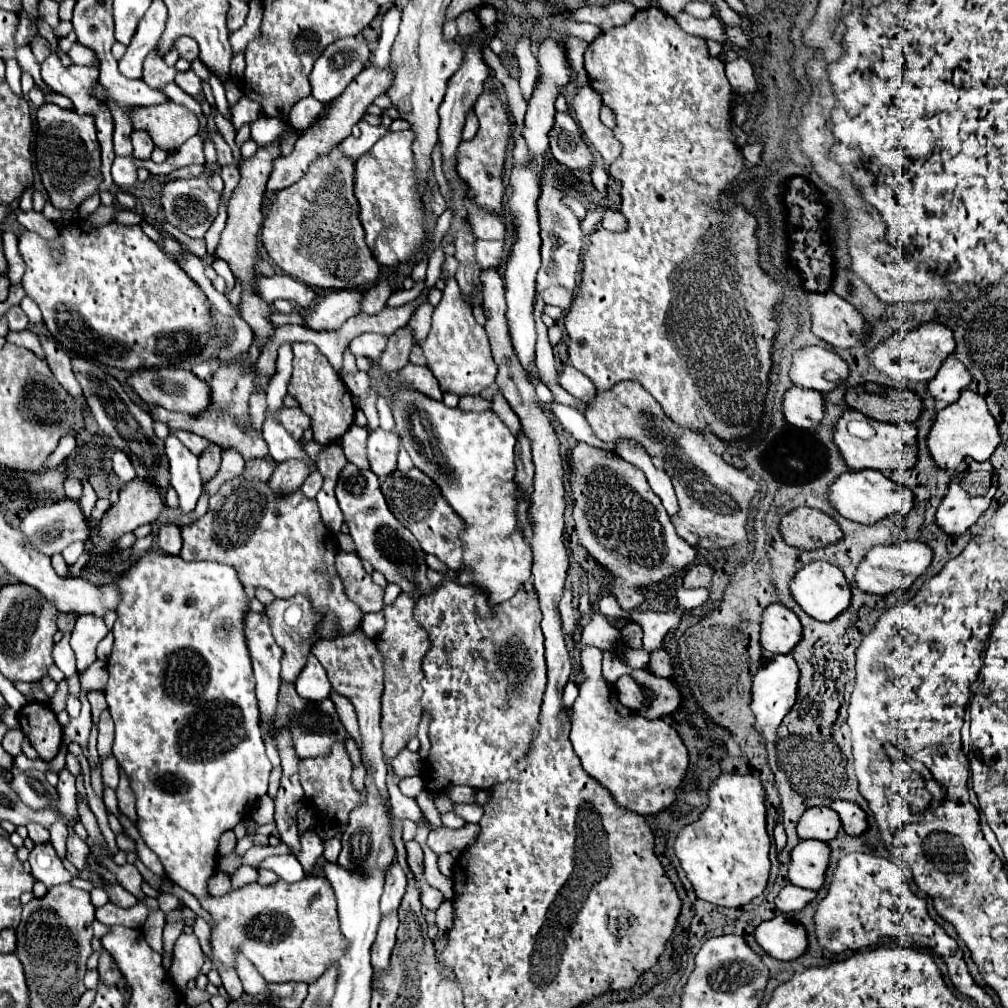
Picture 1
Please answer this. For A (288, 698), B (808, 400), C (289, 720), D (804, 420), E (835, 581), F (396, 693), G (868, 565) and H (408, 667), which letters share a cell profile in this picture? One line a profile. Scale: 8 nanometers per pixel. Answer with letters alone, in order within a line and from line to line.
A C
B D
E
F H
G

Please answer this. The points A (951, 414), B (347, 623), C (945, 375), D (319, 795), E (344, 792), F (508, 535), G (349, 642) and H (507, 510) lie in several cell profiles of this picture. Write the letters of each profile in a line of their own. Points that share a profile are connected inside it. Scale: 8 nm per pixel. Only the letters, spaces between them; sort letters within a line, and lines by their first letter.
A
B
C
D E
F H
G

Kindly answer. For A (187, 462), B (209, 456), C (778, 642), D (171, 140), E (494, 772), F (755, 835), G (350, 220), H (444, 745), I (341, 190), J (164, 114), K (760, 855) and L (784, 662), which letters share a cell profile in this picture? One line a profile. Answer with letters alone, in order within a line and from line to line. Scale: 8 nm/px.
A
B
C
D J
E H
F K
G I
L

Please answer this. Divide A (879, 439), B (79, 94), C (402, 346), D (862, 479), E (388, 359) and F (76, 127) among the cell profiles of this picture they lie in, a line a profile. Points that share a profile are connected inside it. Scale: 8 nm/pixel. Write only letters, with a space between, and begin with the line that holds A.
A
B
C E
D
F

